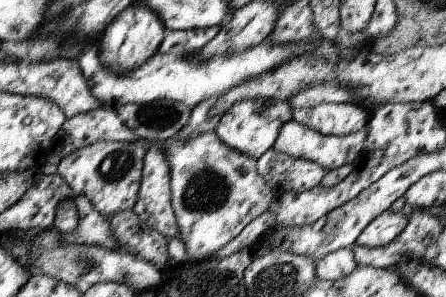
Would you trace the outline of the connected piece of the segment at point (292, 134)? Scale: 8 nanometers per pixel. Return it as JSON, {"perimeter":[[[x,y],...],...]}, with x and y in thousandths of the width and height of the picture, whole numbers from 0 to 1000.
{"perimeter":[[[650,404],[650,411],[632,418],[632,434],[623,444],[623,465],[619,465],[612,498],[635,519],[650,519],[659,532],[682,532],[684,539],[709,545],[738,579],[774,552],[796,552],[812,525],[821,465],[821,428],[778,458],[726,455],[709,438],[697,438],[691,424],[679,424],[659,404]]]}

